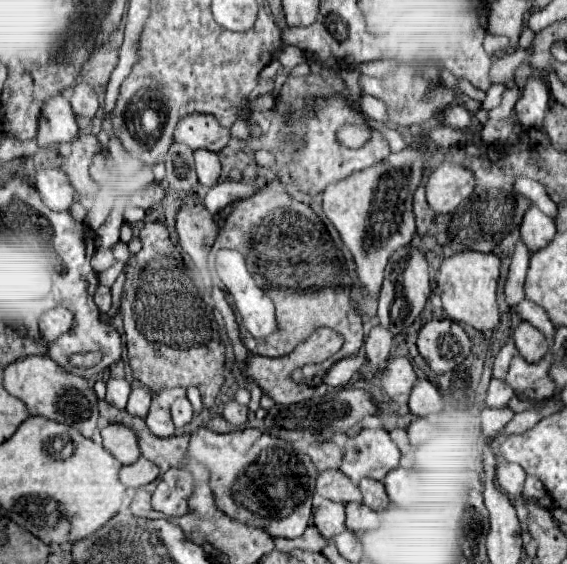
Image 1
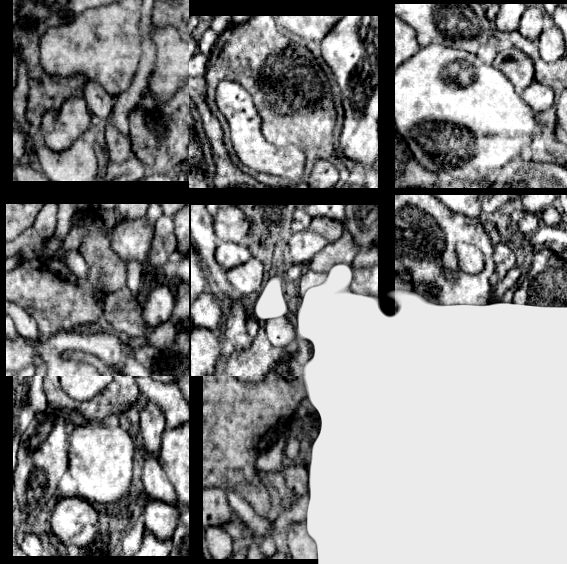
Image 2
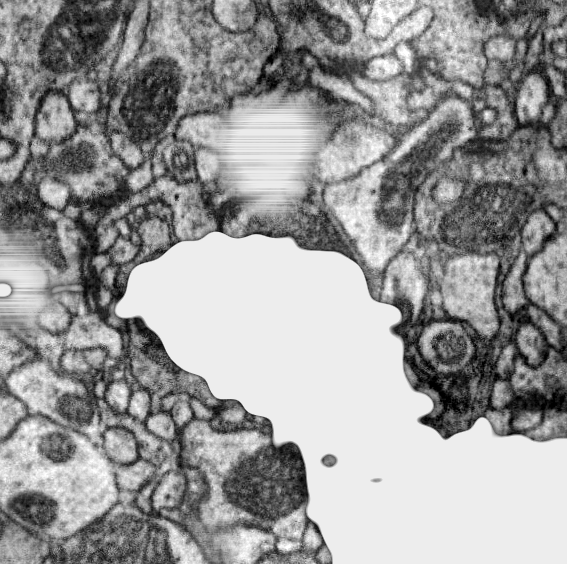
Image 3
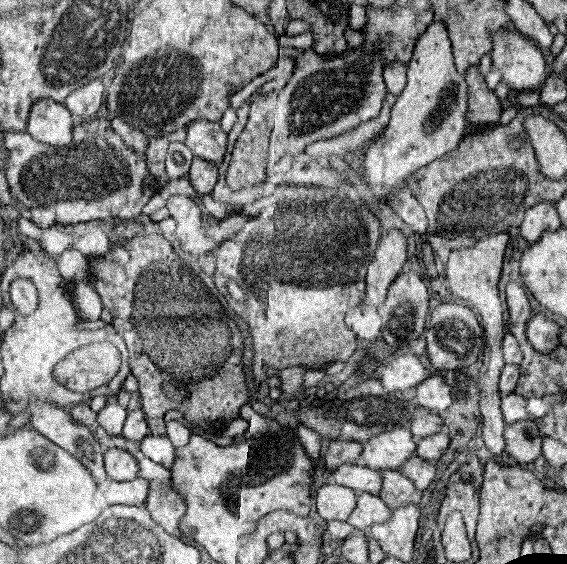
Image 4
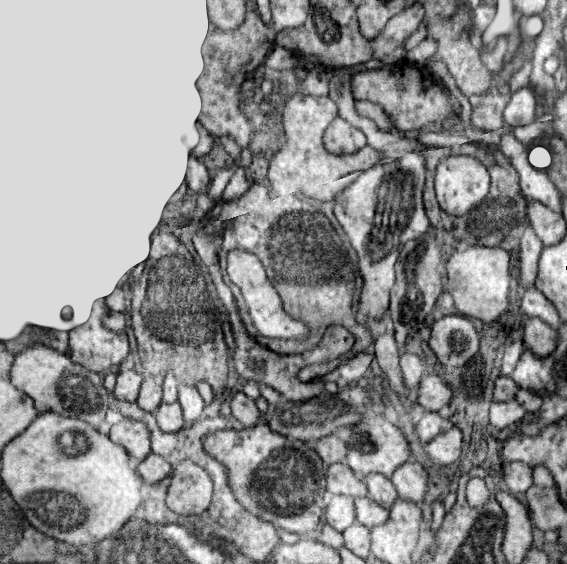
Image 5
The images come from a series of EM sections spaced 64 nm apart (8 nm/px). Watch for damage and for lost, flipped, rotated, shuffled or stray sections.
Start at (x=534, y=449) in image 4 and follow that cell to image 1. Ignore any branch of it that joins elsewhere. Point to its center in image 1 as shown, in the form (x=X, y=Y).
(x=510, y=477)

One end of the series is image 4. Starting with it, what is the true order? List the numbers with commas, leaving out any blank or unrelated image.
4, 3, 1, 5, 2

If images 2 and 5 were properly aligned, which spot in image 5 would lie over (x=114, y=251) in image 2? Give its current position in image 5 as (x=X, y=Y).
(x=476, y=51)

